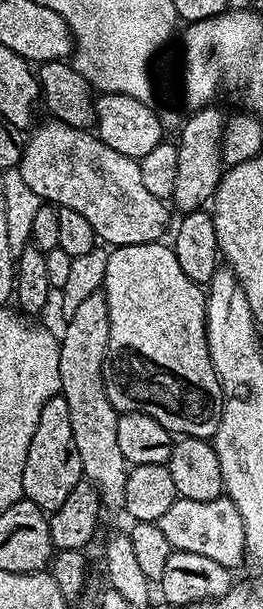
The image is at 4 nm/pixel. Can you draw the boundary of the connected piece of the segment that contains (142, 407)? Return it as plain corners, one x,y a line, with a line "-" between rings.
169,243
119,244
108,258
104,291
110,329
102,377
106,383
108,402
112,402
120,414
148,414
148,418
156,418
156,422
172,434
212,438
222,417
222,387
208,354
207,293
203,285
192,282
192,278
180,270
180,262
176,262
176,254

